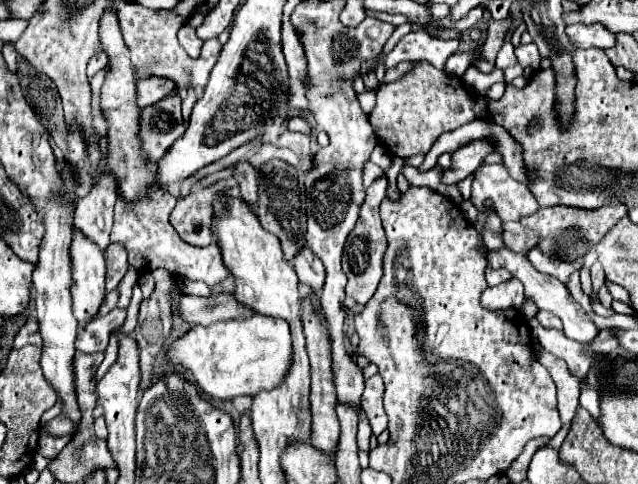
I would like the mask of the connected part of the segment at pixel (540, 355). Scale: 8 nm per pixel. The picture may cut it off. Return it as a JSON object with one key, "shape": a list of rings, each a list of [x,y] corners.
{"shape":[[[541,345],[535,347],[535,357],[537,361],[551,373],[555,385],[557,385],[557,403],[559,403],[559,413],[561,413],[561,421],[563,426],[561,431],[552,437],[546,446],[559,448],[567,433],[569,432],[569,423],[579,407],[579,395],[581,395],[581,383],[587,383],[589,387],[597,389],[599,387],[599,379],[595,375],[595,369],[589,369],[585,379],[575,379],[575,375],[571,375],[567,371],[567,363],[563,363],[559,357],[551,355],[549,351],[543,351]]]}

